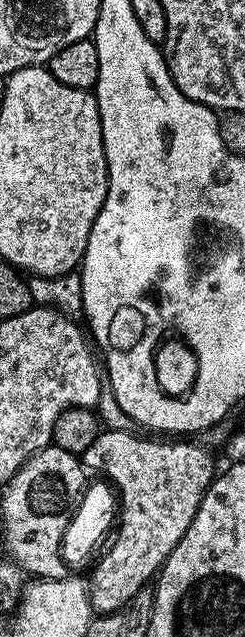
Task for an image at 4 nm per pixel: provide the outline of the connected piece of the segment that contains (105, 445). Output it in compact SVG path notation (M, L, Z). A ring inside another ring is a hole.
M104 428L98 435L97 439L93 439L93 443L89 443L89 447L81 455L81 460L88 470L100 469L106 480L117 490L117 501L121 508L117 513L117 532L114 534L113 540L106 546L105 552L94 562L95 570L89 576L89 588L91 590L91 607L96 614L117 613L126 610L132 599L144 589L144 587L158 574L167 562L167 557L173 551L173 547L177 547L177 543L185 535L185 531L189 527L189 523L193 523L193 515L197 515L197 507L201 507L201 499L205 495L205 491L211 486L212 481L217 476L217 468L215 469L215 461L211 458L212 450L203 443L194 445L191 439L155 439L159 441L150 441L147 437L138 437L137 432L130 429L127 430L111 430Z

